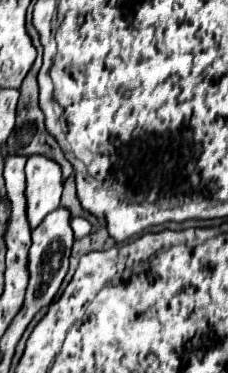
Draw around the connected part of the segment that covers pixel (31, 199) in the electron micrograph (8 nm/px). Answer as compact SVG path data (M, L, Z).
M40 154L28 156L26 162L26 196L28 196L28 222L32 228L60 206L62 172L60 166Z

